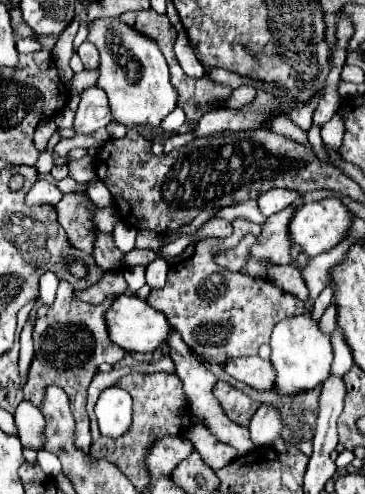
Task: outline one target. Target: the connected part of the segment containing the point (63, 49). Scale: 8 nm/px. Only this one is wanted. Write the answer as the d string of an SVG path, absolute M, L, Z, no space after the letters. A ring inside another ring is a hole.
M78 16L72 20L72 24L70 24L70 28L66 28L64 32L66 34L62 34L60 38L58 38L58 42L56 42L56 46L54 46L54 60L56 60L56 66L58 66L58 70L60 70L60 76L62 76L62 82L68 82L72 76L74 76L74 72L72 72L72 68L70 68L70 58L72 58L72 54L74 54L74 38L76 38L76 32L78 32L78 24L80 24L80 20L78 20Z

